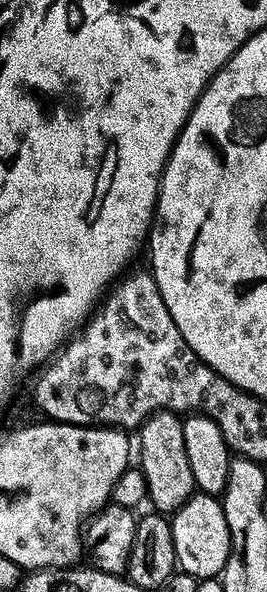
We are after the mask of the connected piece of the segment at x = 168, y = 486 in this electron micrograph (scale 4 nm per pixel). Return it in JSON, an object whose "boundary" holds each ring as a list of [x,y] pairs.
{"boundary":[[[159,412],[140,428],[141,462],[139,468],[147,479],[149,501],[161,515],[178,513],[198,492],[191,463],[187,459],[187,443],[183,435],[183,421],[178,414]]]}

